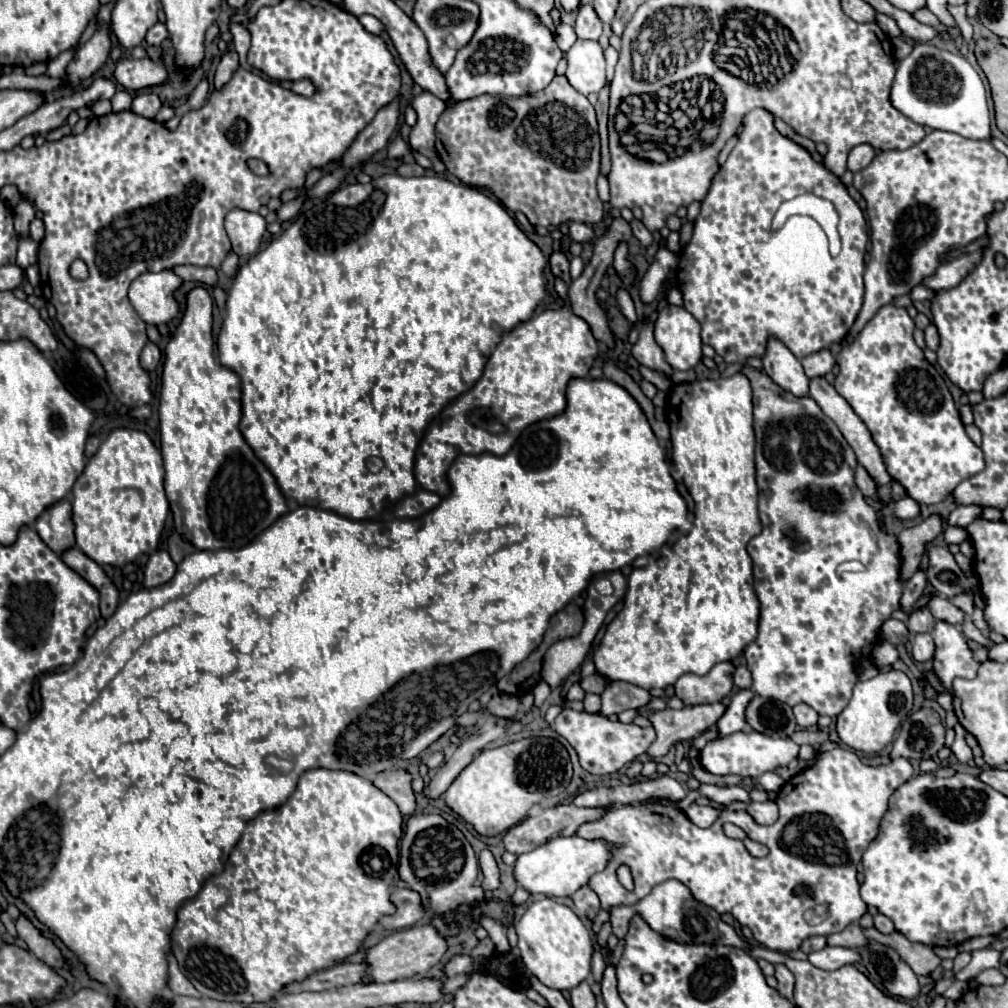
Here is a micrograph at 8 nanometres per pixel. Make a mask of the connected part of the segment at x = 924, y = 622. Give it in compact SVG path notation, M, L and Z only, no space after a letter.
M920 608L918 612L914 612L906 626L908 626L908 632L914 636L918 632L932 632L934 630L934 624L936 624L936 618L926 610L926 608Z

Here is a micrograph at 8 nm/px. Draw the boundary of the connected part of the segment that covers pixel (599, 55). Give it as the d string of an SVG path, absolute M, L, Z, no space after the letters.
M576 40L566 52L568 82L584 96L600 92L606 82L606 60L602 46L596 40Z

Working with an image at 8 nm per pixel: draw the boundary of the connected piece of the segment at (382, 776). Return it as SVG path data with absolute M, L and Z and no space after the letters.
M404 770L380 772L374 778L374 786L380 788L386 796L390 796L402 814L412 814L416 808L416 796L412 792L412 776Z

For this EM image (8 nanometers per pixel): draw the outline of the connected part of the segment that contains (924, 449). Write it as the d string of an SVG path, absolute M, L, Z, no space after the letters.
M884 306L856 342L836 356L840 372L834 388L872 432L890 476L906 488L910 498L938 504L962 480L984 470L984 454L968 438L944 378L924 358L912 332L914 320L906 308Z

